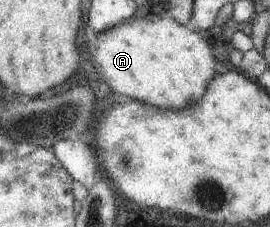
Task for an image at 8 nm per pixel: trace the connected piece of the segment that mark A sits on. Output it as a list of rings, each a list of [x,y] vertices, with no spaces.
[[[171,18],[123,20],[113,28],[97,33],[95,44],[88,44],[88,49],[111,92],[163,109],[177,111],[195,104],[216,76],[212,46],[197,32]]]

